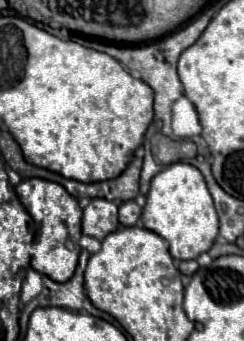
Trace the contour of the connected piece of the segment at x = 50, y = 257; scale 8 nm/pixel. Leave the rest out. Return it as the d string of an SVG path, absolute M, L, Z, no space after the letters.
M31 177L23 179L17 187L17 195L23 203L23 207L29 211L33 221L39 225L39 233L33 241L33 257L31 257L31 267L37 269L39 273L51 277L53 281L67 281L73 275L73 269L77 267L79 259L79 237L81 237L81 217L83 211L77 203L75 197L71 197L63 185Z

